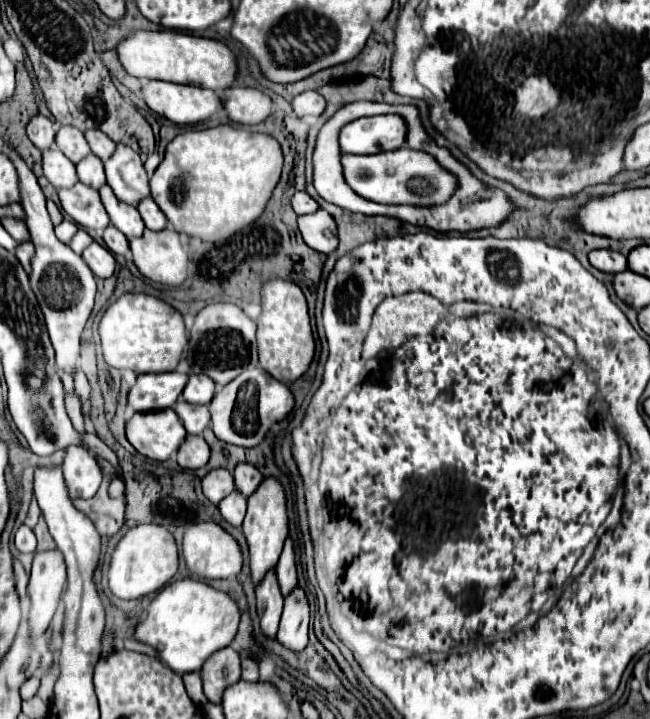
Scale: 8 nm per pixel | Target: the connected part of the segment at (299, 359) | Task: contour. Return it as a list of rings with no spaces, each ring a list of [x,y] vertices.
[[[269,279],[261,285],[261,309],[263,311],[257,319],[259,365],[277,381],[289,385],[307,371],[315,353],[305,295],[301,287],[289,279]]]

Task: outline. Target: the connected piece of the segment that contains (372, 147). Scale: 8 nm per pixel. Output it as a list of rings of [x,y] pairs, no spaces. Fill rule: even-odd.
[[[375,115],[369,119],[355,119],[339,131],[339,147],[343,153],[371,155],[399,149],[405,143],[405,127],[399,115]]]

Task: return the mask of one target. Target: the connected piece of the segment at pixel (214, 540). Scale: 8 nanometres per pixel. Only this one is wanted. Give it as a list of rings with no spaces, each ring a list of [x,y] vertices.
[[[191,523],[183,535],[183,557],[191,573],[203,579],[233,579],[241,571],[243,557],[237,541],[217,523]]]

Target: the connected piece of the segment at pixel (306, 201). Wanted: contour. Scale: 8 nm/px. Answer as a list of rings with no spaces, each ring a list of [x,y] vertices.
[[[299,191],[299,193],[295,193],[293,197],[291,197],[291,205],[293,205],[293,211],[297,213],[297,215],[305,215],[305,213],[313,213],[313,211],[317,211],[319,209],[319,205],[317,205],[317,201],[313,201],[305,191]]]

